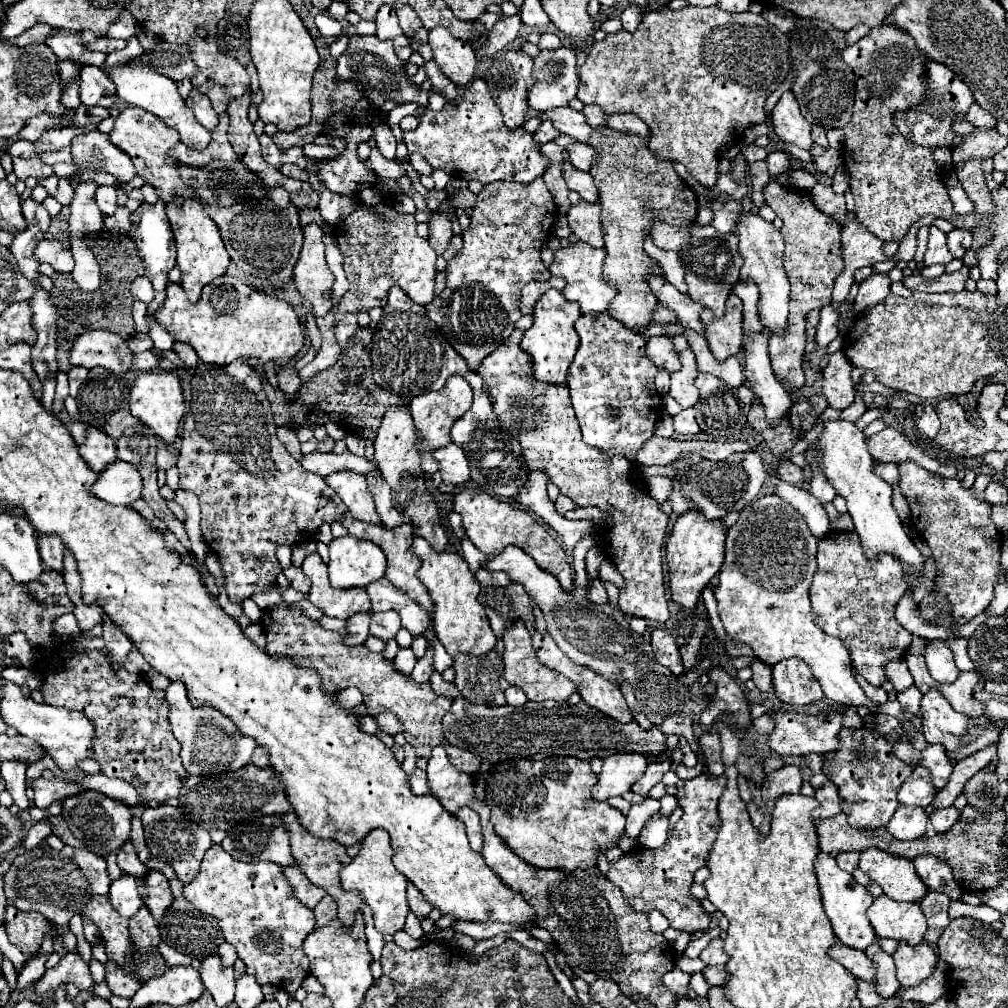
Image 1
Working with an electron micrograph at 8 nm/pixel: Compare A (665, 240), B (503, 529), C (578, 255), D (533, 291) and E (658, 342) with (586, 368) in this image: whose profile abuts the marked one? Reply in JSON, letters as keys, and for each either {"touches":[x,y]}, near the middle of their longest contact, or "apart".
{"A":"apart","B":"apart","C":{"touches":[594,312]},"D":"apart","E":{"touches":[648,357]}}

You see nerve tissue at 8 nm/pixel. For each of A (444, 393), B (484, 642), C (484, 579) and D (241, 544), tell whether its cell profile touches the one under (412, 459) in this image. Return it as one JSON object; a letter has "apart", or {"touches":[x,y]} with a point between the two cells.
{"A":{"touches":[417,438]},"B":{"touches":[430,545]},"C":"apart","D":{"touches":[412,529]}}

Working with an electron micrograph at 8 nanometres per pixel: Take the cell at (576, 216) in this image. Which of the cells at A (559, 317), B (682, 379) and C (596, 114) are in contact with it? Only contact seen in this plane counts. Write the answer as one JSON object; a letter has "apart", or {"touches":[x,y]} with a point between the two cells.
{"A":"apart","B":"apart","C":"apart"}

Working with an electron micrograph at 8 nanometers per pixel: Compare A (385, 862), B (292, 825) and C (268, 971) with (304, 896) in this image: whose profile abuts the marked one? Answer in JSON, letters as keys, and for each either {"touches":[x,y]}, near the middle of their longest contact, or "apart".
{"A":"apart","B":{"touches":[309,879]},"C":{"touches":[292,890]}}

